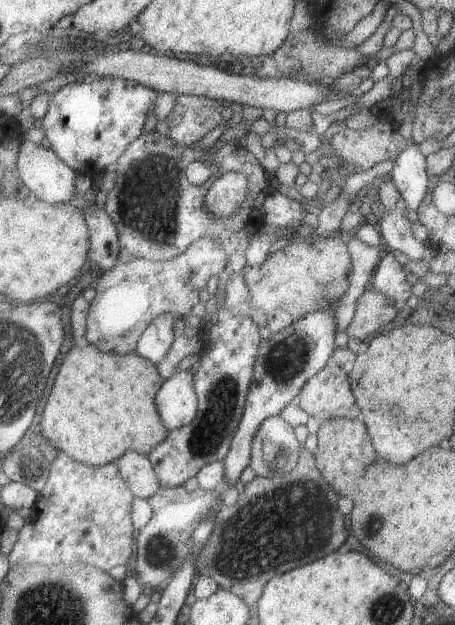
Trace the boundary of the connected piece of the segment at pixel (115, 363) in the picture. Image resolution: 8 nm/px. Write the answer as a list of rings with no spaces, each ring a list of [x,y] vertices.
[[[88,343],[84,346],[74,345],[59,369],[53,393],[38,428],[39,435],[53,443],[59,451],[66,451],[80,462],[95,467],[116,462],[130,450],[149,454],[170,436],[170,429],[163,421],[157,403],[164,380],[158,365],[138,353],[123,355],[102,352]]]

